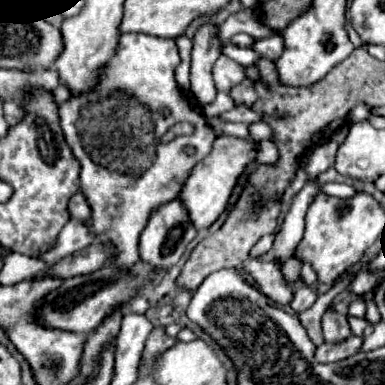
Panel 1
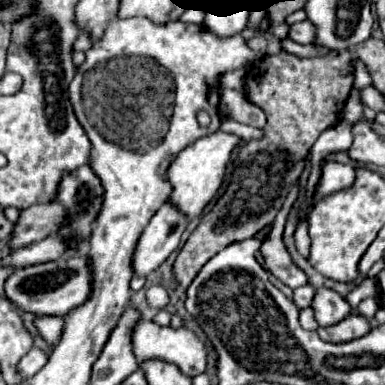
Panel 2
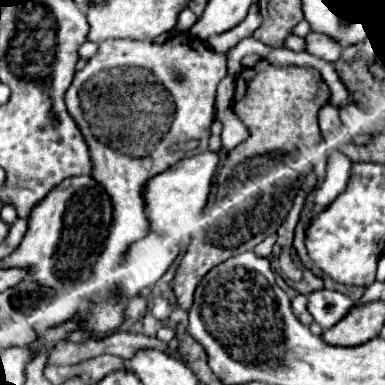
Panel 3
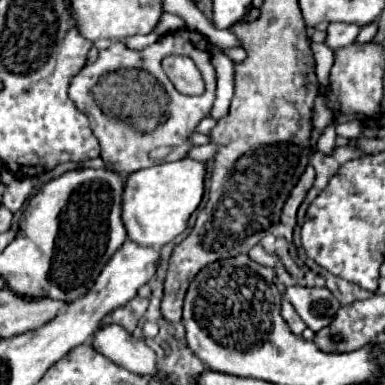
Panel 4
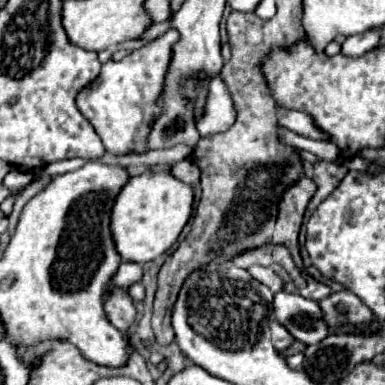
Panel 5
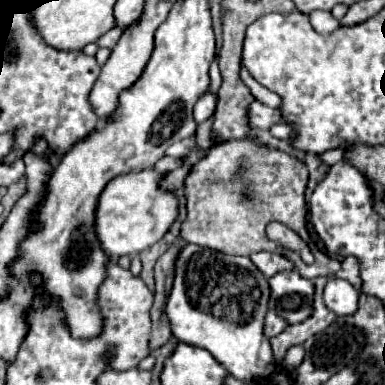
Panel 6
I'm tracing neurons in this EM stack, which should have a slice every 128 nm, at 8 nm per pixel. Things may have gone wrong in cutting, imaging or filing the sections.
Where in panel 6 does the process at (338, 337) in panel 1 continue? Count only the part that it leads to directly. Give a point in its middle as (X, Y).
(291, 293)

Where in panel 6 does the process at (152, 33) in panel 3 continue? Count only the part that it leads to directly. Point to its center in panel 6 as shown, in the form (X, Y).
(77, 9)

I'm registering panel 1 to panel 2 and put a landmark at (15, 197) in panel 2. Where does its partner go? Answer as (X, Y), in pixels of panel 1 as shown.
(9, 226)

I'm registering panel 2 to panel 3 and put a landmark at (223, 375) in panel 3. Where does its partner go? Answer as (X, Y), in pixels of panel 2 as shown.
(216, 368)

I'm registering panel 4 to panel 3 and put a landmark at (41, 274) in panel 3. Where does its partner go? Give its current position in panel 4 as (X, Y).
(45, 271)

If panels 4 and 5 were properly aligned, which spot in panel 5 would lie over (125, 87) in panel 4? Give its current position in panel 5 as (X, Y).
(131, 96)

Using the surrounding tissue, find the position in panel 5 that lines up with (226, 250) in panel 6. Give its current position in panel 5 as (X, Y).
(225, 263)

